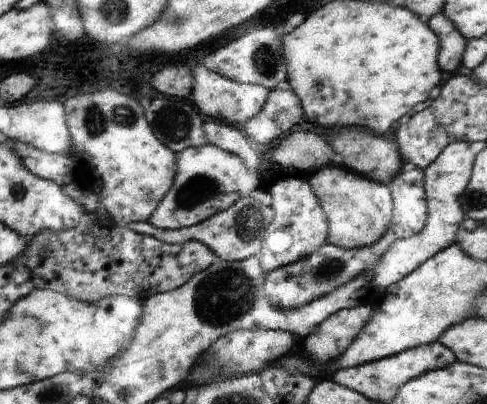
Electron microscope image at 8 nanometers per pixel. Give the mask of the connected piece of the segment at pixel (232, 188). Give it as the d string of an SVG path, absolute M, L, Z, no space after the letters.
M215 145L190 147L178 154L178 176L174 188L171 188L166 199L162 201L152 220L148 222L156 228L175 230L195 227L211 216L226 211L241 199L237 180L243 176L243 160L237 155L219 149Z

